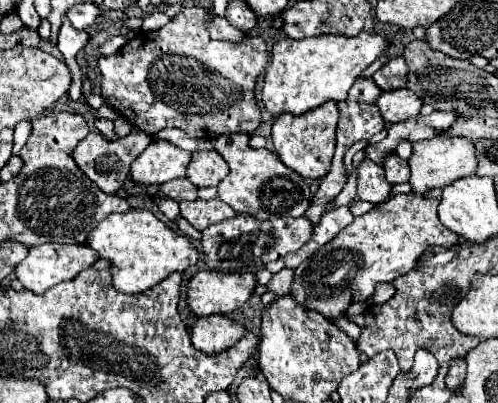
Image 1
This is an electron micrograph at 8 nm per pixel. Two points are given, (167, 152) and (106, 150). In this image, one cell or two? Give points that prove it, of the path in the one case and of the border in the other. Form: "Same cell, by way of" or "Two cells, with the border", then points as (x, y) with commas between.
Two cells, with the border (130, 175), (133, 161), (156, 138)

